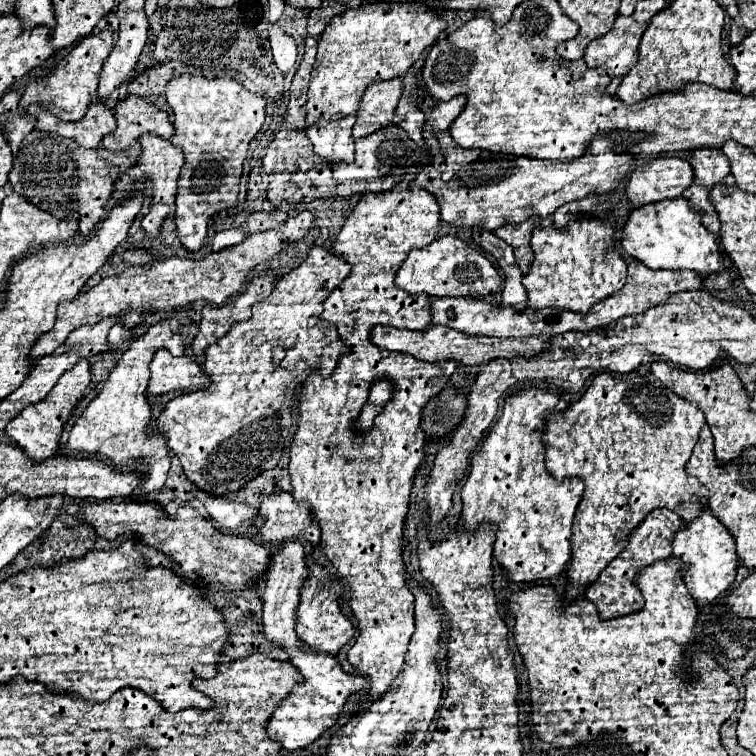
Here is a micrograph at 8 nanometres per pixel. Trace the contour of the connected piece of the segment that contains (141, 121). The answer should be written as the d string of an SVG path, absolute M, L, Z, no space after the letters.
M136 95L120 101L114 109L114 117L118 123L116 131L102 139L102 147L112 153L128 151L144 133L154 133L160 139L170 139L174 135L168 115Z

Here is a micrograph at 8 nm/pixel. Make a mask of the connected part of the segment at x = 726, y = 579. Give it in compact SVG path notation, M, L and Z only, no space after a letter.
M708 509L700 513L696 521L692 521L690 525L686 525L676 533L672 547L674 547L672 555L682 563L686 563L686 567L682 569L684 583L698 605L702 607L712 605L714 601L718 601L718 597L722 597L732 587L738 569L734 539L730 537L728 529Z

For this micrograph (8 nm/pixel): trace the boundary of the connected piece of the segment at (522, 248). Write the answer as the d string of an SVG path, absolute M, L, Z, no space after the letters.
M528 217L518 225L504 225L494 231L496 237L506 241L514 249L516 263L520 265L522 273L530 273L530 267L534 261L534 251L530 249L530 235L536 227L542 227L540 217Z

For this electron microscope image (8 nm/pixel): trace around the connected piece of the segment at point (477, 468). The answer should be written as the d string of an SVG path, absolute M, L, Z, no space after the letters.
M524 387L520 393L514 393L514 395L508 395L506 397L506 403L504 403L504 409L502 409L502 415L500 419L496 421L496 425L490 429L488 437L482 441L480 449L474 453L472 457L472 463L470 463L470 475L462 487L462 525L466 531L476 531L476 527L480 525L480 521L488 521L492 525L498 525L498 531L496 531L496 543L494 543L494 559L500 563L500 567L506 571L506 577L510 581L524 581L524 583L530 583L530 581L544 581L544 579L552 579L556 575L560 575L570 559L570 539L572 539L572 523L574 523L574 513L576 513L576 507L582 499L582 491L584 491L584 483L580 479L568 479L568 481L554 481L552 475L546 471L544 467L544 425L548 425L546 421L546 413L548 411L554 411L558 403L558 397L556 393L552 391L544 391L544 389L536 389L536 387Z

